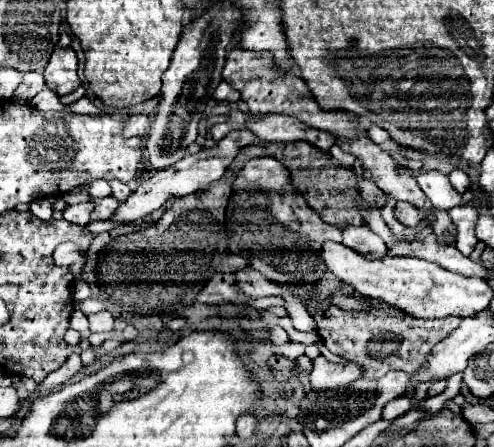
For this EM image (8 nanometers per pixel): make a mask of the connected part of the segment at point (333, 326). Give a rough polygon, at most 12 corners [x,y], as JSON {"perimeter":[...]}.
{"perimeter":[[326,272],[306,308],[324,346],[358,362],[364,378],[414,374],[430,348],[460,324],[408,318],[360,298]]}

